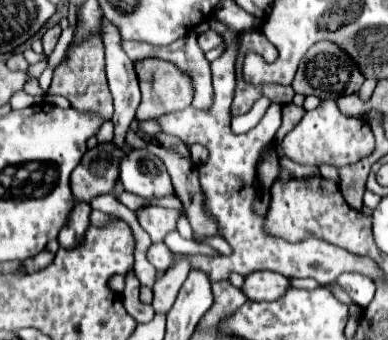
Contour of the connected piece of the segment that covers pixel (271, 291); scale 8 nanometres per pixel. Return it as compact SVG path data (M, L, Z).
M257 271L245 277L243 293L251 301L275 301L291 287L289 279L273 271Z

